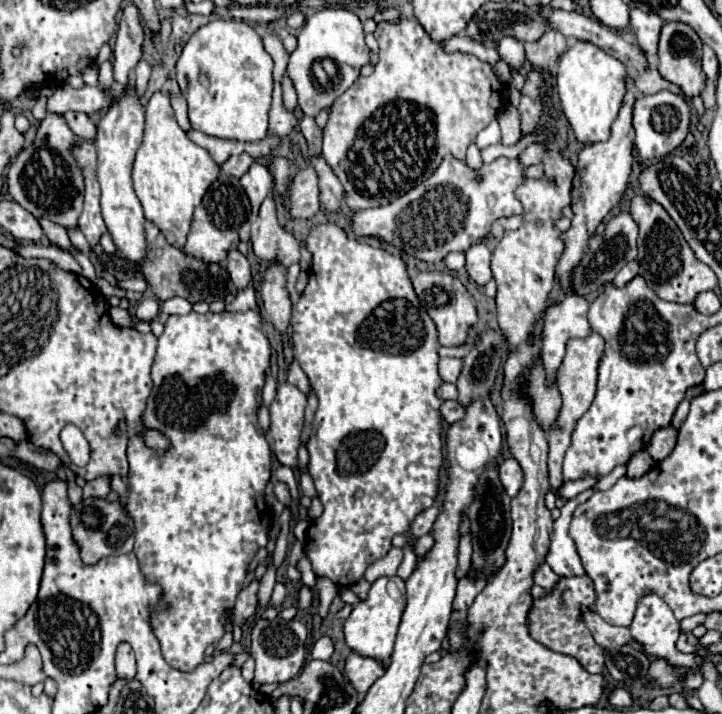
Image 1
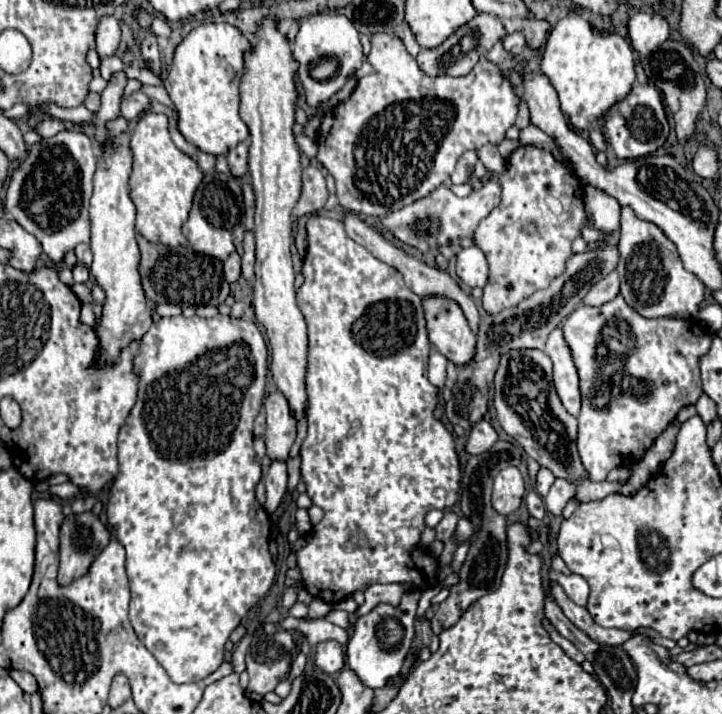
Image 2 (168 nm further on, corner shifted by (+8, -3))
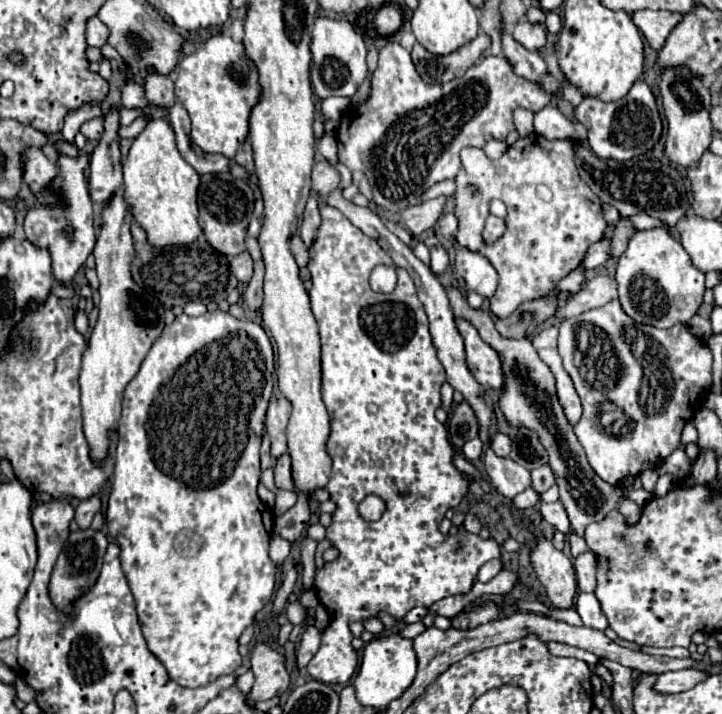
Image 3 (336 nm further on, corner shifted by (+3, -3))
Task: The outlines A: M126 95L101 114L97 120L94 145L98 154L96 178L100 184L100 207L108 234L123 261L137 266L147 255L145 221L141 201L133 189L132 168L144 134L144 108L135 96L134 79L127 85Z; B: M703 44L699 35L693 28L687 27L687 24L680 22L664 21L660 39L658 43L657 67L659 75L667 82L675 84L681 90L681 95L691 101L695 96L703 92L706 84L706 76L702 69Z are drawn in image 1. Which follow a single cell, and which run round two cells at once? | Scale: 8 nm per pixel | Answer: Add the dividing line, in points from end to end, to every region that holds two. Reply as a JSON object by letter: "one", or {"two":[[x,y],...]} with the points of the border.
{"A":"one","B":"one"}

